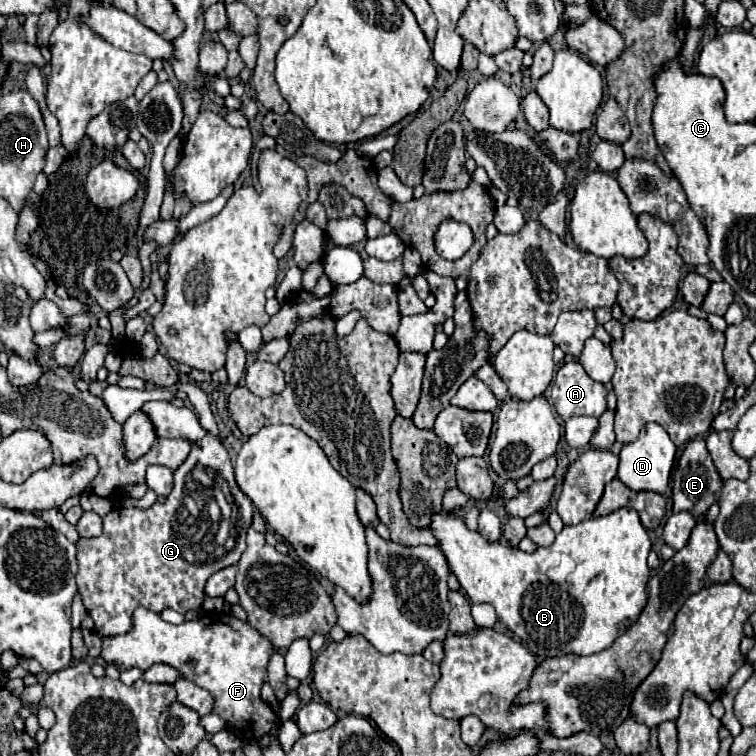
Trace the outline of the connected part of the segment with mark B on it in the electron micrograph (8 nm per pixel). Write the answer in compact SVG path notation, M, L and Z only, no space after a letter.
M632 507L564 527L552 545L538 547L534 553L524 553L518 547L502 545L498 541L492 543L480 537L480 533L468 531L464 519L460 519L456 513L434 515L430 529L440 539L440 549L448 559L450 571L454 571L458 577L458 583L468 599L472 603L492 605L498 621L528 647L538 663L550 657L564 657L568 653L592 655L608 649L616 637L636 621L646 605L646 583L650 579L646 557L652 543Z

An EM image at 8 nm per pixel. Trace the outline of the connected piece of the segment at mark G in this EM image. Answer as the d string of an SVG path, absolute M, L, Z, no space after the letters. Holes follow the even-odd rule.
M208 431L202 439L192 445L186 461L174 471L174 489L164 503L154 503L148 509L138 507L114 507L104 517L104 533L94 539L80 539L78 547L78 591L82 595L84 607L94 619L94 633L100 637L122 635L130 631L132 611L138 605L144 605L148 611L162 613L164 609L174 609L178 613L186 613L192 609L202 609L204 601L204 585L208 577L224 567L236 565L240 555L246 549L246 531L252 523L252 501L238 489L234 481L234 469L228 451L224 445ZM210 501L216 501L222 519L212 527L212 519L208 513ZM220 545L226 551L210 559L214 547Z

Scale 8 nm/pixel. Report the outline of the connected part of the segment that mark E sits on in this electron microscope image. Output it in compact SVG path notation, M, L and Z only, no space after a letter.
M692 439L686 449L680 455L678 467L674 469L674 477L672 477L672 497L674 497L674 513L678 511L690 511L696 519L702 517L712 503L716 503L716 499L720 497L720 487L722 487L722 479L708 455L706 443L704 439Z

